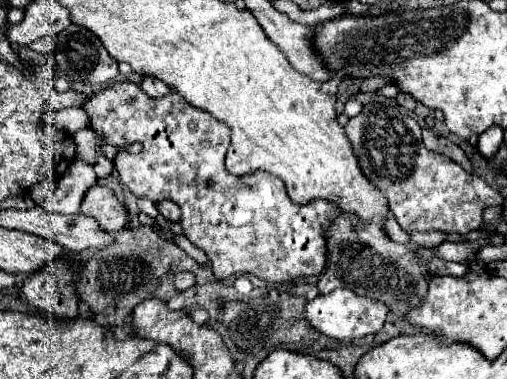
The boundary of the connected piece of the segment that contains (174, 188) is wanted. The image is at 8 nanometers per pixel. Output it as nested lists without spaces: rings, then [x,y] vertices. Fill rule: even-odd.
[[[116,81],[106,89],[88,93],[82,109],[88,113],[90,129],[98,133],[104,143],[118,149],[118,155],[114,157],[114,167],[120,175],[120,181],[136,197],[148,197],[154,203],[172,199],[180,205],[180,225],[184,235],[192,241],[192,245],[200,247],[208,255],[212,271],[218,279],[250,273],[264,281],[288,283],[294,279],[318,277],[322,273],[326,263],[324,227],[334,217],[338,217],[338,209],[322,199],[316,199],[308,205],[294,203],[288,197],[282,179],[266,171],[248,173],[244,177],[230,175],[224,167],[224,157],[230,147],[228,125],[214,119],[206,111],[192,107],[178,95],[152,99],[132,81]],[[132,143],[140,143],[142,153],[126,153],[126,147]]]

